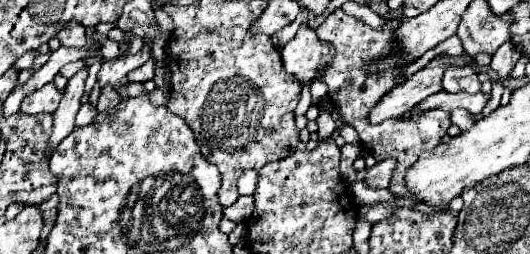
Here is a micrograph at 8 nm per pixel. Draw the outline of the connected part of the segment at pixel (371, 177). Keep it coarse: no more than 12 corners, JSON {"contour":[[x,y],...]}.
{"contour":[[385,159],[367,169],[365,183],[389,187],[395,161]]}

